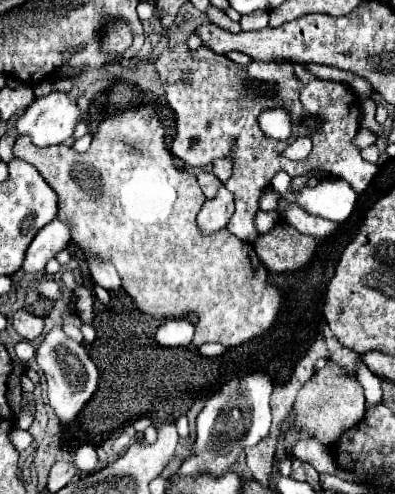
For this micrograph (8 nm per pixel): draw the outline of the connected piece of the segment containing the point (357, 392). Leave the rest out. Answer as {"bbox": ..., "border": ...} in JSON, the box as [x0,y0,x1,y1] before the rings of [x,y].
{"bbox":[285,362,365,454],"border":[[[327,362],[325,368],[315,372],[315,376],[301,388],[295,404],[295,420],[285,438],[285,448],[291,454],[291,444],[301,438],[317,438],[321,442],[333,442],[347,428],[355,426],[365,414],[365,396],[361,384],[355,380],[353,372],[343,372],[337,364]]]}

